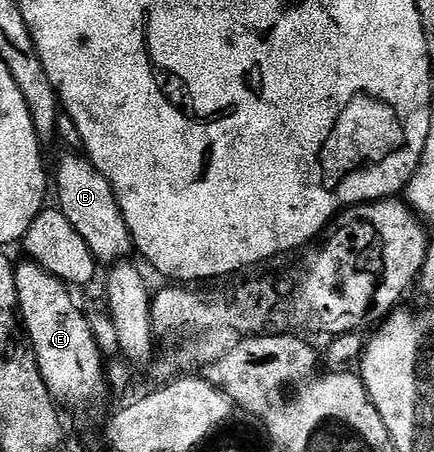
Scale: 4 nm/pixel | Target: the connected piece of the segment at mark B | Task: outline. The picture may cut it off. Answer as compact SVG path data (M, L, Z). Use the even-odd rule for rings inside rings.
M65 152L62 155L57 162L55 194L57 190L63 216L67 216L67 220L71 220L71 228L75 228L79 236L83 236L83 241L87 243L87 248L91 248L98 263L116 264L126 261L130 257L129 253L134 253L135 247L111 184L107 184L105 177L80 153Z

